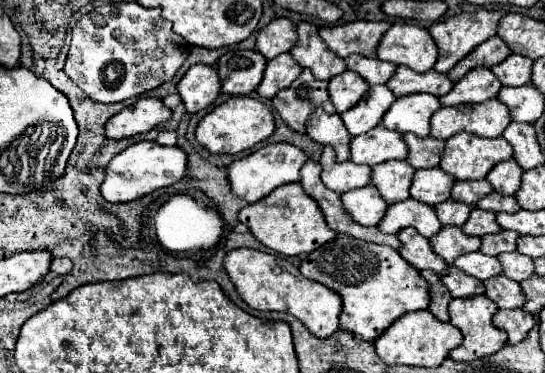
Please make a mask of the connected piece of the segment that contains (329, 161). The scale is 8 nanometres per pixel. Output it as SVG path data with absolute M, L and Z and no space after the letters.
M324 146L320 164L322 164L322 182L324 182L324 186L338 192L338 194L344 194L348 190L362 188L362 186L370 184L372 168L354 164L352 160L336 162L336 154L334 154L332 146Z

